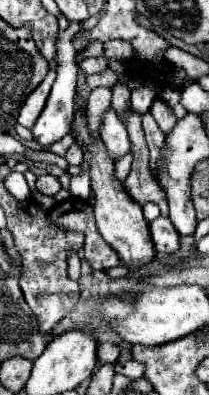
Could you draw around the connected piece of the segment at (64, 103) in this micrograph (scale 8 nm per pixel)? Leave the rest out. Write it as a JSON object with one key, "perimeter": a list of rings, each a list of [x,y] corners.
{"perimeter":[[[60,30],[58,36],[56,36],[56,82],[52,86],[52,92],[50,92],[50,98],[46,102],[46,108],[44,112],[40,114],[38,122],[34,124],[32,128],[32,136],[34,140],[48,148],[52,146],[54,142],[62,140],[66,134],[70,134],[70,124],[72,124],[72,116],[74,116],[74,92],[76,92],[76,74],[78,74],[78,66],[76,66],[76,48],[72,44],[72,34],[68,30]]]}

